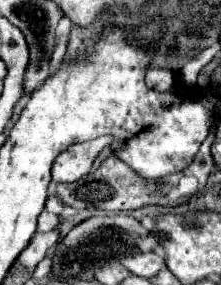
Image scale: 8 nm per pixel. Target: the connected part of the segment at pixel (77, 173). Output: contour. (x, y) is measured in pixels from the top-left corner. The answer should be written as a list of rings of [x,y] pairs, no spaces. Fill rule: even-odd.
[[[105,135],[93,140],[93,142],[81,142],[81,144],[73,144],[73,148],[67,148],[65,152],[61,152],[57,156],[57,160],[53,162],[53,182],[55,184],[63,184],[63,182],[77,182],[79,178],[83,178],[85,174],[89,174],[91,164],[95,160],[95,156],[109,146],[113,141],[111,135]]]

